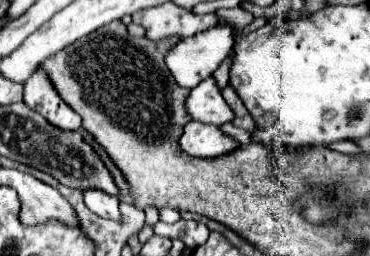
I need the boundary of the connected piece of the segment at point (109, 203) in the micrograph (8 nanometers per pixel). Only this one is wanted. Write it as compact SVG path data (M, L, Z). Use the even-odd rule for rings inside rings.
M85 190L85 204L89 210L93 210L95 214L99 214L101 218L113 218L119 220L121 212L119 212L119 200L115 196L109 196L101 190Z

